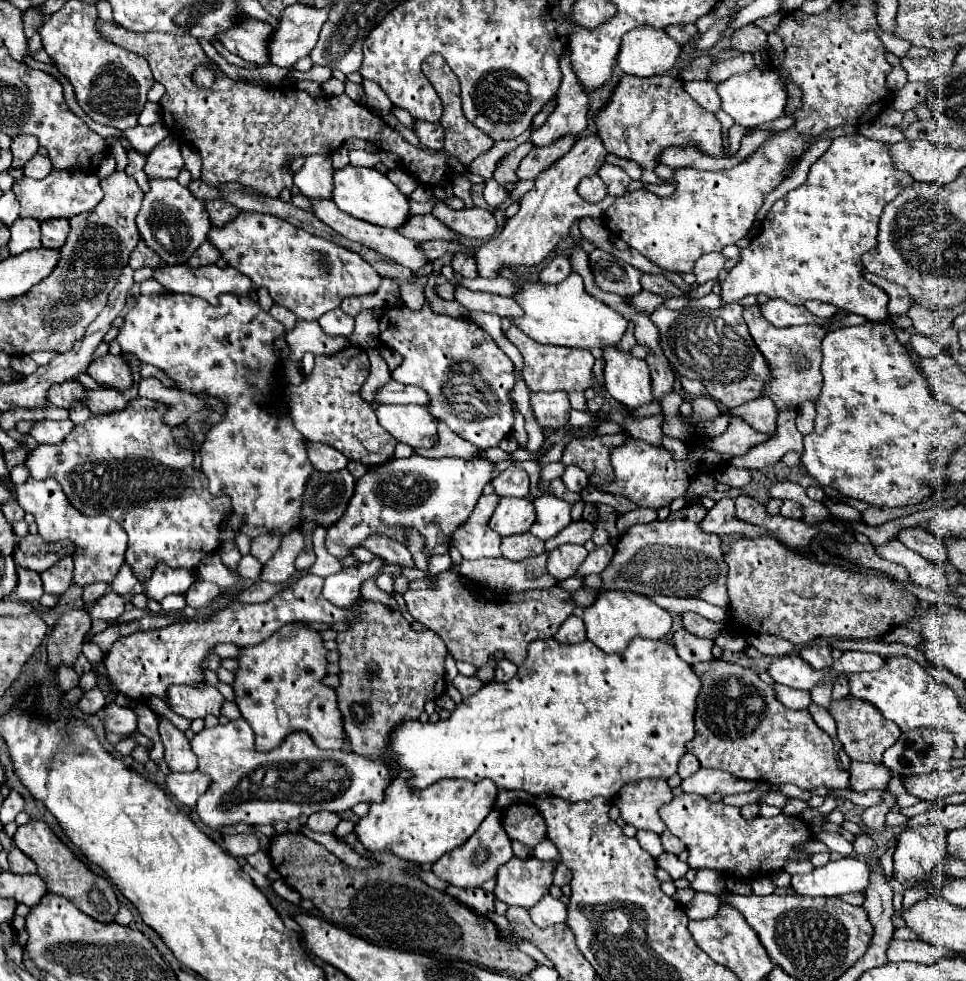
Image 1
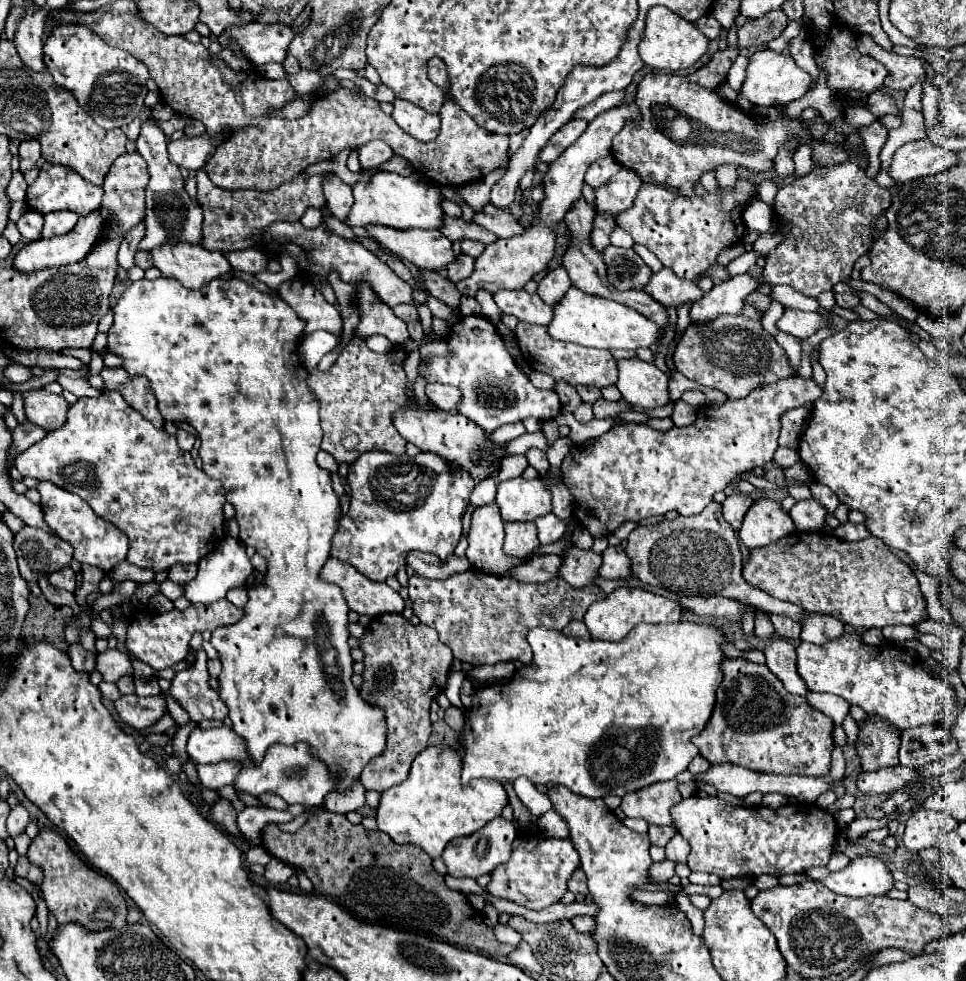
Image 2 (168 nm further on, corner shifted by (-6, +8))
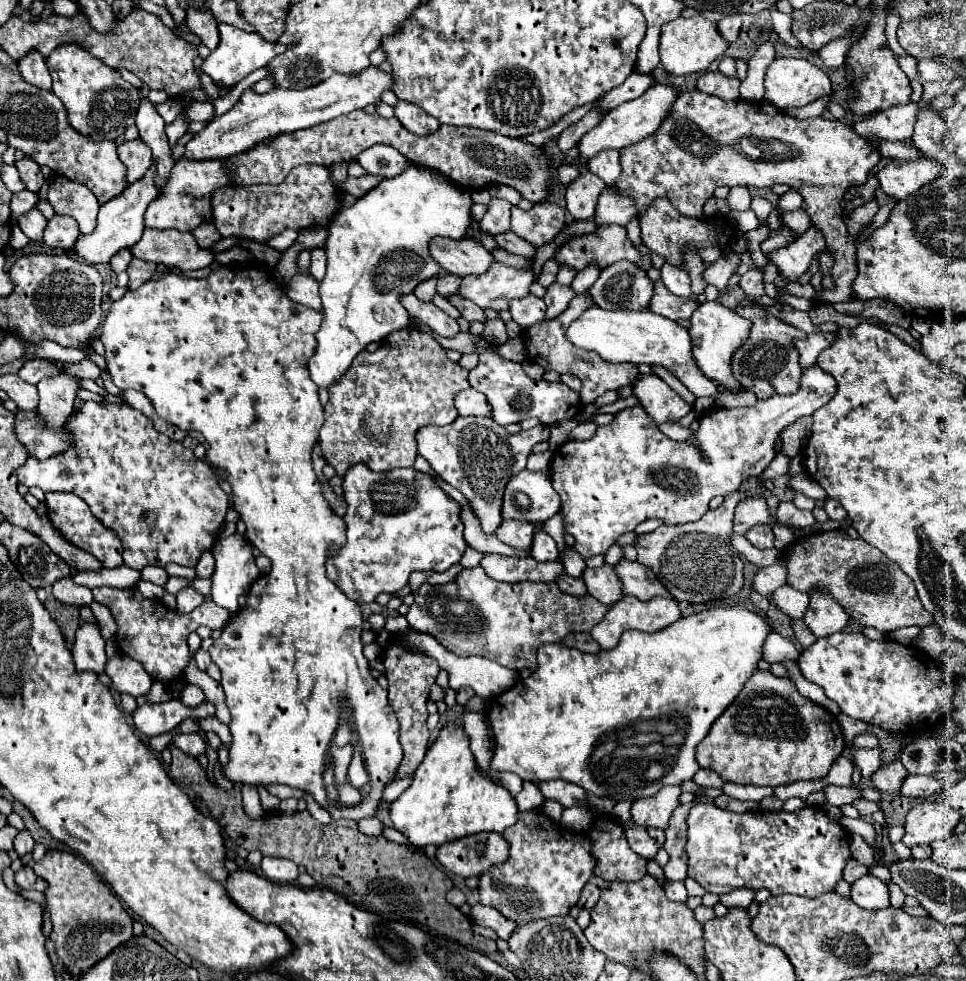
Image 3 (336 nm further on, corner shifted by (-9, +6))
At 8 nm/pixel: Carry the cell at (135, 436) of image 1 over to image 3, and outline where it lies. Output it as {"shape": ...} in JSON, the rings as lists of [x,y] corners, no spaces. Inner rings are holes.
{"shape":[[[85,401],[65,427],[71,429],[75,447],[69,449],[69,453],[59,453],[45,461],[29,457],[17,471],[19,483],[25,487],[39,487],[45,493],[71,491],[79,495],[91,507],[95,517],[119,535],[123,543],[123,561],[131,569],[141,571],[147,565],[165,567],[167,563],[195,567],[201,553],[211,549],[217,541],[229,509],[229,499],[217,479],[213,479],[211,465],[197,459],[193,451],[179,441],[155,431],[151,419],[129,405],[97,405]]]}

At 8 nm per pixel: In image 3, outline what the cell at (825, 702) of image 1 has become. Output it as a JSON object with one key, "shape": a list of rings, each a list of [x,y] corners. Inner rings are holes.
{"shape":[[[849,745],[849,749],[855,755],[857,765],[861,767],[861,775],[863,779],[871,779],[871,773],[879,769],[879,759],[881,759],[881,749],[857,749],[853,745]]]}

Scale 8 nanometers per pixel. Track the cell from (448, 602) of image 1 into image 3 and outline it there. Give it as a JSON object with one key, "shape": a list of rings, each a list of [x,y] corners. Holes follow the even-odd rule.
{"shape":[[[473,567],[473,569],[463,569],[457,575],[457,579],[447,585],[421,585],[421,589],[415,593],[415,603],[409,607],[409,613],[405,617],[415,631],[437,637],[441,645],[449,647],[459,657],[481,655],[513,671],[521,671],[521,669],[535,671],[537,649],[541,645],[561,643],[561,639],[567,633],[589,633],[605,617],[607,609],[609,609],[607,605],[601,605],[593,597],[577,599],[573,595],[567,595],[555,583],[523,581],[523,583],[509,585],[491,579],[481,567]]]}

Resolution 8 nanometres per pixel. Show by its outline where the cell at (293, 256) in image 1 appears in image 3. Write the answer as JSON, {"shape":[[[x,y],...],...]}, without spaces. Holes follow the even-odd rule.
{"shape":[[[413,293],[409,297],[401,297],[401,303],[405,305],[411,317],[417,317],[419,321],[423,321],[425,325],[429,325],[429,329],[433,329],[441,337],[455,337],[461,331],[459,323],[453,317],[443,313],[433,303],[421,303]]]}

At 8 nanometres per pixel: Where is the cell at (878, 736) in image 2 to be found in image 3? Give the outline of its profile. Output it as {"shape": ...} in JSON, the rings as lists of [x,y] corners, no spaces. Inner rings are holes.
{"shape":[[[893,761],[891,765],[885,765],[881,767],[879,771],[873,773],[873,785],[875,789],[879,791],[887,791],[887,793],[899,793],[903,781],[905,781],[907,773],[905,773],[905,767],[901,765],[901,761]]]}

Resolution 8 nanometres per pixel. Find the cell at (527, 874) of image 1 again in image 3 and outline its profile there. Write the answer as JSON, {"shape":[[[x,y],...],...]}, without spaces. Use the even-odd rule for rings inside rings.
{"shape":[[[541,811],[519,813],[517,825],[505,829],[501,835],[509,843],[509,857],[505,863],[495,865],[479,875],[479,895],[481,895],[479,903],[495,907],[503,917],[519,925],[531,923],[537,919],[549,919],[555,915],[567,915],[569,909],[577,905],[581,889],[593,877],[593,869],[597,865],[595,857],[591,855],[591,847],[593,847],[593,843],[589,841],[591,837],[587,833],[561,827]]]}

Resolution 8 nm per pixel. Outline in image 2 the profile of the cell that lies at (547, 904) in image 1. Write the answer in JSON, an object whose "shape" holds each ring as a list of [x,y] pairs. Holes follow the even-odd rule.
{"shape":[[[576,915],[570,921],[576,927],[576,931],[580,931],[580,933],[586,933],[588,935],[588,933],[594,931],[594,919],[588,917],[588,915]]]}

